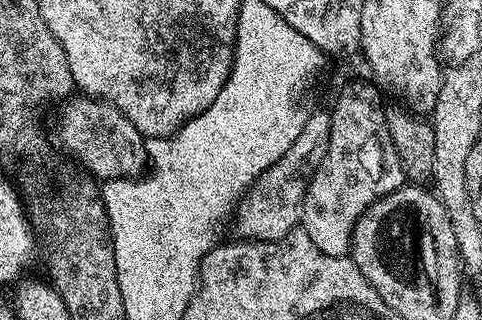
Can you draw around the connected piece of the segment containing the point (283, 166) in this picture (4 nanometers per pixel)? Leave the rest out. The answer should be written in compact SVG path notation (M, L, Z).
M311 112L307 116L304 127L300 127L300 135L296 135L296 143L261 173L254 180L254 186L242 196L236 210L236 225L238 221L239 238L247 241L275 241L284 239L293 229L299 228L302 220L302 204L304 195L310 186L316 167L324 159L328 151L328 139L332 135L332 123L329 112Z

